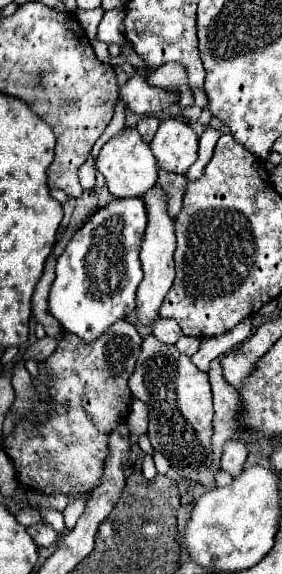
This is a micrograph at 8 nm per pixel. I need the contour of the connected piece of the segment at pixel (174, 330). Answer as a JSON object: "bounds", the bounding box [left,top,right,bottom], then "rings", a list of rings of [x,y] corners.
{"bounds":[152,318,182,346],"rings":[[[160,318],[158,324],[154,324],[152,334],[166,346],[174,346],[182,338],[182,330],[174,320],[164,320]]]}

